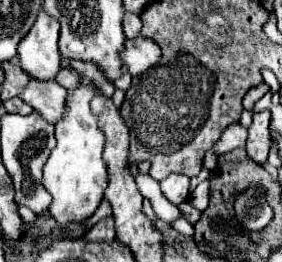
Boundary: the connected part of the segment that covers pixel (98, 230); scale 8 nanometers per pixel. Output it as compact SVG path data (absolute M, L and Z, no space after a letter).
M105 217L99 223L95 223L87 233L85 233L87 241L111 241L115 239L115 225L113 225L113 217Z

